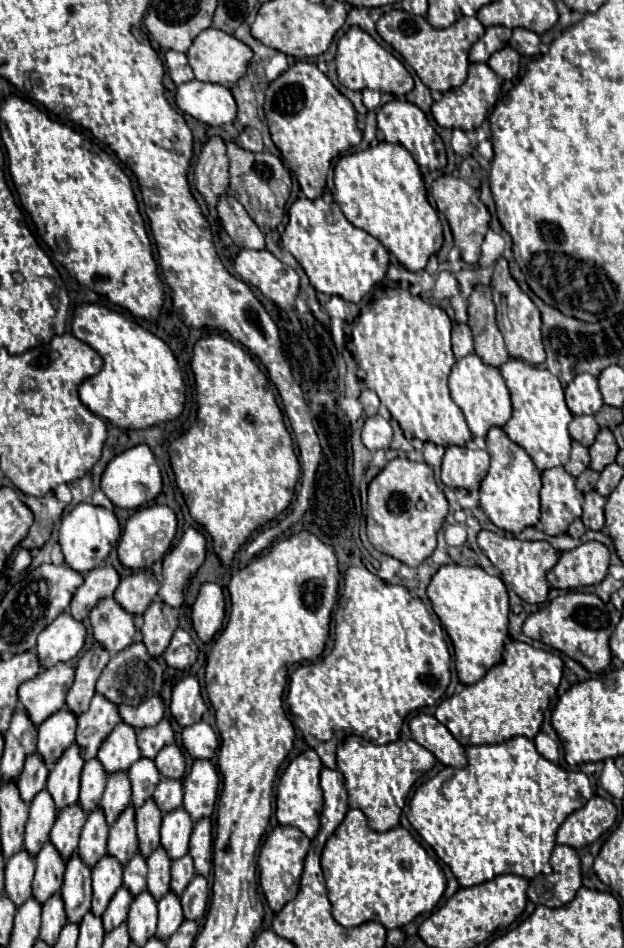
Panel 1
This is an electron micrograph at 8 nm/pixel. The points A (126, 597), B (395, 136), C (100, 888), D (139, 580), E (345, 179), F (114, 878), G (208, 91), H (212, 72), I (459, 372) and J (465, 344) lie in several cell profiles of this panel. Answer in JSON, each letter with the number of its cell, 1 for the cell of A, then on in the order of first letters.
{"A":1,"B":2,"C":3,"D":1,"E":4,"F":3,"G":5,"H":6,"I":7,"J":8}

